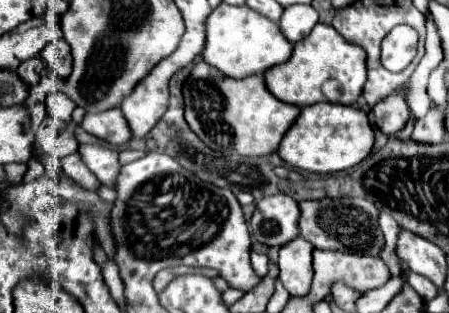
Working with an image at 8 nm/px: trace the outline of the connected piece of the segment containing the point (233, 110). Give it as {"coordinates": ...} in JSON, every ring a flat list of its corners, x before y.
{"coordinates":[[199,61,183,85,185,119,197,137,223,155,239,153,247,157,271,155,279,149,283,133,289,131,301,109,279,101,265,85,265,75,229,79,209,63]]}

